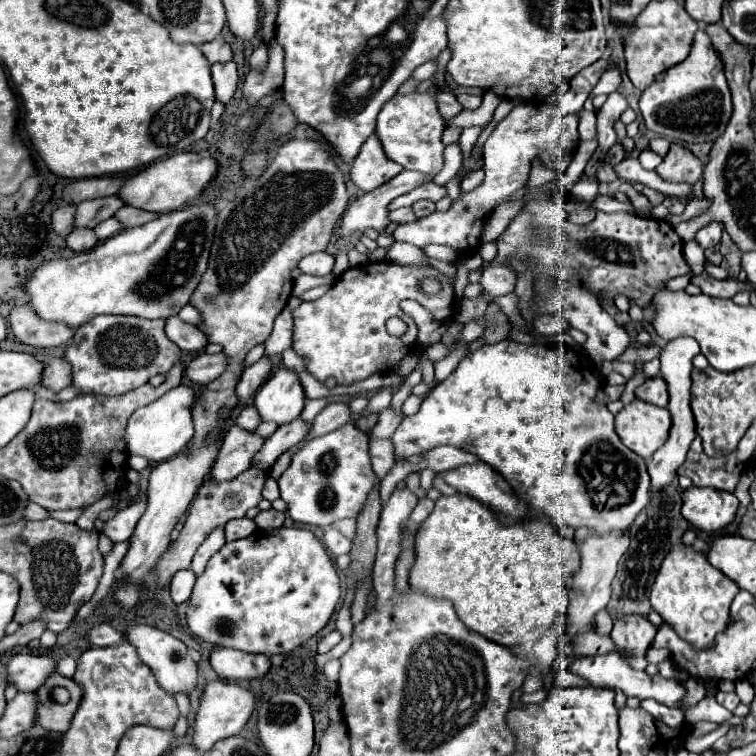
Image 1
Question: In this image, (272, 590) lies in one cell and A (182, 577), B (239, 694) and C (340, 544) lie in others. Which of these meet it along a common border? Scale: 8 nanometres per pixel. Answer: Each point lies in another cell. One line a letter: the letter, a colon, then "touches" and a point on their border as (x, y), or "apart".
A: touches (192, 590)
B: apart
C: touches (327, 549)

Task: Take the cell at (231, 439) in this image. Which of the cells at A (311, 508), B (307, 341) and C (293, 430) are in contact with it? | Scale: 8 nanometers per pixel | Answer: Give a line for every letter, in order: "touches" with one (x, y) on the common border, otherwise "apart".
A: apart
B: apart
C: touches (258, 451)

